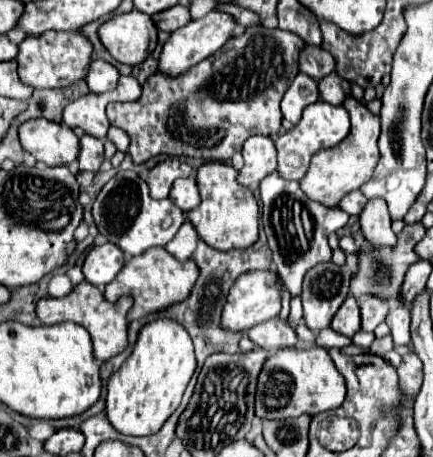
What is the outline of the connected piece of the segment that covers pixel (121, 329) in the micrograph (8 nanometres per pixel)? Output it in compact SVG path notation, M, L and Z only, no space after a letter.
M83 281L65 297L43 297L37 303L37 317L43 325L55 325L59 321L73 321L85 327L93 339L93 355L99 361L107 361L119 355L127 347L127 311L131 309L133 299L123 295L117 303L109 303L103 299L101 289Z

